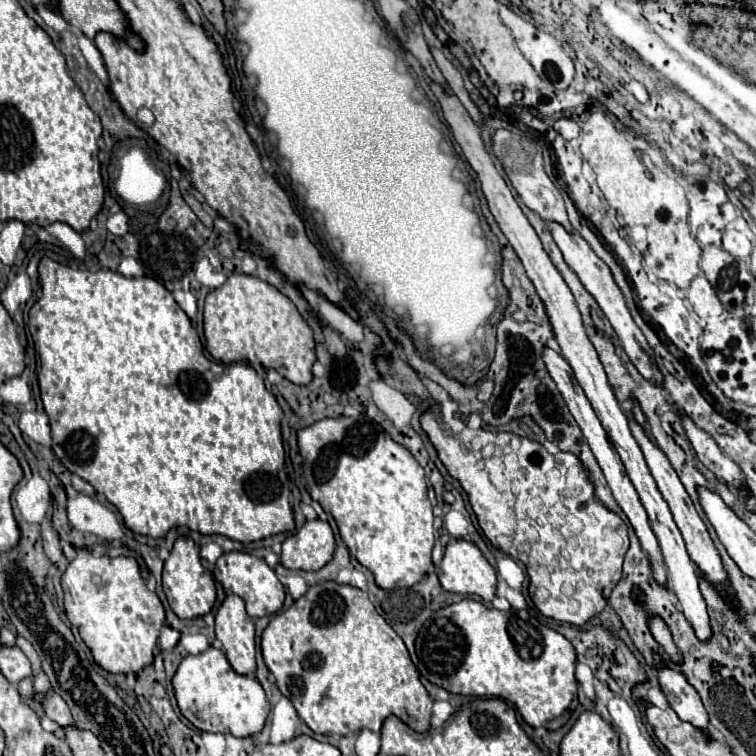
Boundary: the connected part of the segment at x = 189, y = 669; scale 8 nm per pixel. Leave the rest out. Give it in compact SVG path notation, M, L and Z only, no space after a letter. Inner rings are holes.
M209 646L203 654L189 654L187 658L183 658L173 676L173 690L181 714L197 730L203 732L219 732L247 738L263 730L267 714L271 710L265 690L257 682L257 678L237 674L227 662L227 656L213 646Z

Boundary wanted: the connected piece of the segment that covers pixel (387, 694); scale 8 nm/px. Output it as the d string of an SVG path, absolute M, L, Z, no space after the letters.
M321 580L313 584L305 596L293 606L277 614L261 636L261 652L267 668L277 680L277 688L291 700L301 720L315 734L353 734L363 728L379 732L387 716L397 716L415 732L425 734L431 728L433 700L419 680L419 672L409 658L403 640L375 610L367 592L341 586L333 580Z

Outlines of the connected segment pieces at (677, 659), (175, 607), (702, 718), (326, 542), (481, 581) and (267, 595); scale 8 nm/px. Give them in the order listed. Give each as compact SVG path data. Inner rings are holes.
M653 614L653 616L649 616L647 624L649 624L651 636L655 638L655 642L659 644L659 648L663 650L663 654L667 654L673 664L683 664L683 654L677 648L677 644L673 642L673 636L671 636L665 620L659 614Z
M189 536L177 538L177 542L175 542L175 546L171 550L171 556L165 562L163 590L165 590L165 596L169 600L171 610L179 618L205 616L205 614L211 612L211 608L215 604L215 580L213 580L211 572L203 568L201 558L199 558L199 548L195 546L195 542Z
M655 656L655 668L659 672L659 682L661 682L661 690L669 700L669 706L677 712L677 716L689 724L693 724L695 728L699 728L705 736L711 736L709 730L709 716L707 710L703 708L703 702L699 700L699 694L687 684L685 676L675 672L675 670L667 670L659 664L661 656Z
M307 520L305 526L283 542L281 566L289 570L321 570L335 552L335 536L329 522Z
M449 540L439 582L447 592L477 594L485 602L491 602L497 592L497 572L481 550L467 540Z
M225 552L225 554L221 554L221 558L217 560L217 564L213 568L213 576L221 582L221 586L225 590L243 598L243 602L247 606L247 614L251 618L275 614L281 610L281 606L285 602L283 584L277 580L275 572L261 558L257 558L253 554L247 554L247 552Z

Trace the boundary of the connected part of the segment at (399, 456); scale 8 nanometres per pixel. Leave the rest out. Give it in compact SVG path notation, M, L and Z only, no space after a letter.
M367 416L325 418L307 428L301 428L297 438L307 492L321 504L325 512L335 518L339 534L351 556L355 556L359 564L373 572L377 586L383 590L417 584L431 566L431 550L437 532L433 525L433 508L427 498L425 474L423 468L415 464L411 452L407 452L407 448L401 444L395 444L395 440L391 440L391 436L387 436L387 432L383 432L383 428Z

